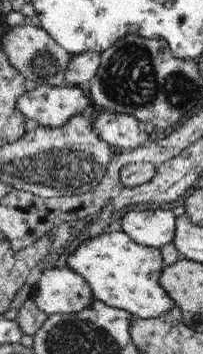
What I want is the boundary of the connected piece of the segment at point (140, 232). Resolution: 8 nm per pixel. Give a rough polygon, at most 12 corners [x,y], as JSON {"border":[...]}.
{"border":[[172,210],[126,212],[123,232],[134,242],[160,248],[172,242]]}

